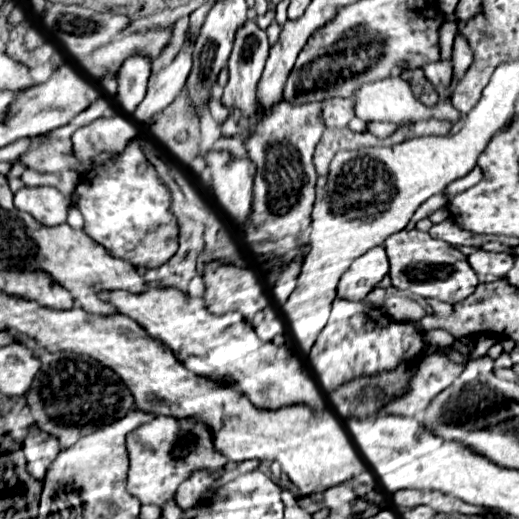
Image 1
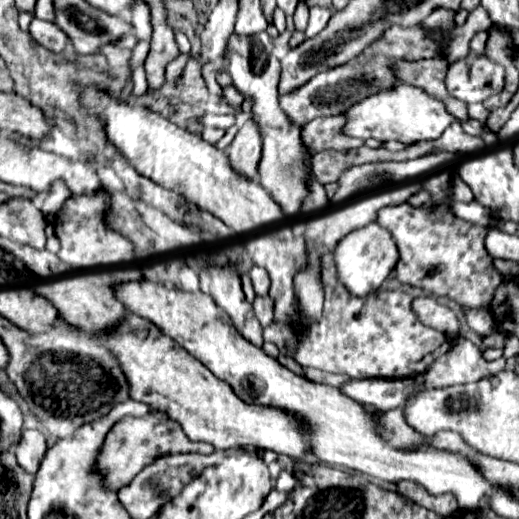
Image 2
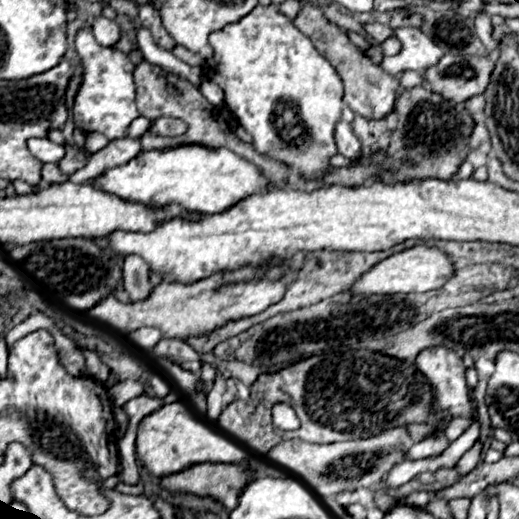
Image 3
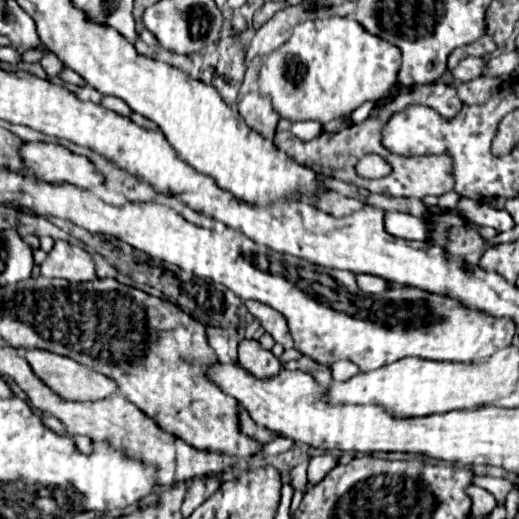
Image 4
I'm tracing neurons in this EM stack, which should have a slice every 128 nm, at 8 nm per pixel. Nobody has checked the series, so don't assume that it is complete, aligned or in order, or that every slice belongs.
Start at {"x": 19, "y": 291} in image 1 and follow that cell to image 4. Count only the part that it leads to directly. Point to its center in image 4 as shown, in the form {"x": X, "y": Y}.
{"x": 67, "y": 378}

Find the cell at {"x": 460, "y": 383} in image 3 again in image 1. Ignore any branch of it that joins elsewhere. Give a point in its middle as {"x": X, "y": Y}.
{"x": 126, "y": 208}

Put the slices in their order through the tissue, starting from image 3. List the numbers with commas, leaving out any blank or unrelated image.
3, 4, 2, 1

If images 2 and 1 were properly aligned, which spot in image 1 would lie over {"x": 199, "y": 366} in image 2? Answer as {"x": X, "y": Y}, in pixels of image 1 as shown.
{"x": 207, "y": 377}

